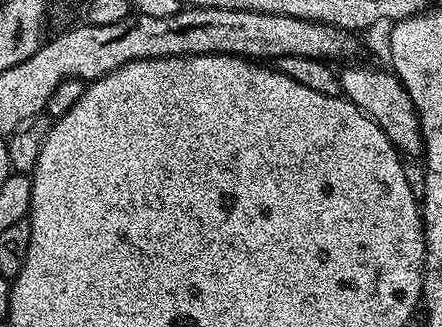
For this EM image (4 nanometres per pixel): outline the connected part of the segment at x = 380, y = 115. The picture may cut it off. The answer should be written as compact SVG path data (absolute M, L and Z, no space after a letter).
M355 66L344 67L347 69L345 70L342 69L342 71L339 72L339 87L349 97L351 103L359 107L359 109L363 111L363 113L366 114L367 117L369 117L369 119L373 121L375 125L380 128L381 131L383 131L385 138L389 140L389 142L391 143L391 147L392 149L394 149L394 151L402 154L404 157L407 158L422 157L423 156L423 131L421 130L421 122L419 121L419 115L417 114L417 110L413 106L413 98L409 98L409 94L405 90L405 86L402 84L401 81L399 81L399 77L389 70L386 70L387 72L381 72L377 68L351 68L351 67L355 67Z

